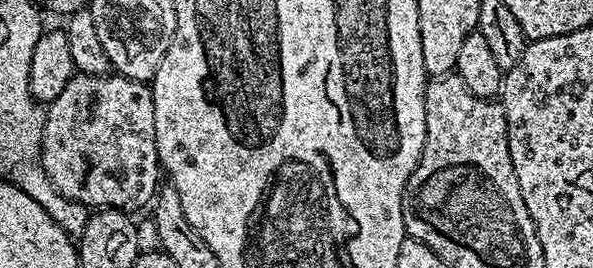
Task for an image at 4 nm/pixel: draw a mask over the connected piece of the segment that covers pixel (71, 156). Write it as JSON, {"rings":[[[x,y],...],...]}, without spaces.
{"rings":[[[76,73],[69,85],[61,89],[61,97],[57,97],[46,108],[41,162],[43,172],[51,178],[62,195],[84,203],[87,207],[112,207],[118,211],[135,213],[138,207],[143,207],[146,203],[148,206],[154,200],[161,183],[150,86],[147,83],[138,83],[135,79],[126,79],[118,73]]]}

